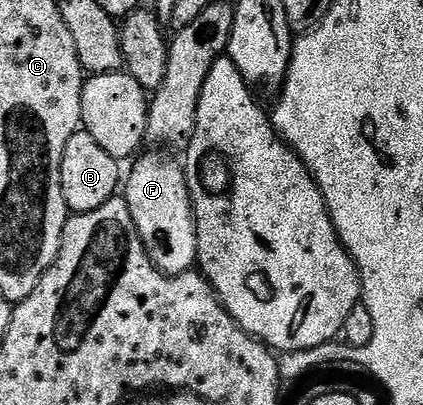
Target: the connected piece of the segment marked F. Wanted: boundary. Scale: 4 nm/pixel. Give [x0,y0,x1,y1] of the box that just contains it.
[124,152,198,277]

